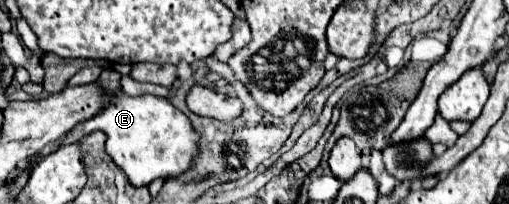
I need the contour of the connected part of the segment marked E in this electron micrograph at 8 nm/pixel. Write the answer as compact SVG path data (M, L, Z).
M117 93L95 117L73 129L67 139L69 143L75 143L79 137L95 129L107 135L107 155L127 173L129 183L135 187L149 185L157 177L167 179L187 171L197 149L197 133L193 131L191 121L179 109L175 109L169 99L157 95L129 97L125 93Z

